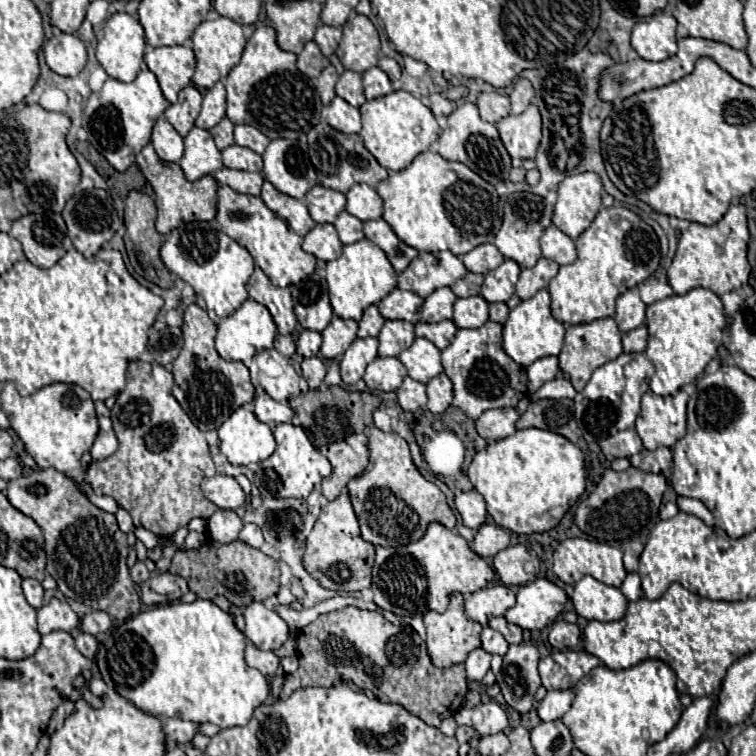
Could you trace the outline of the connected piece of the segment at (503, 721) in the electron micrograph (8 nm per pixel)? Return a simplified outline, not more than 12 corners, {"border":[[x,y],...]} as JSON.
{"border":[[496,701],[454,715],[458,725],[470,725],[480,735],[508,727],[506,713]]}

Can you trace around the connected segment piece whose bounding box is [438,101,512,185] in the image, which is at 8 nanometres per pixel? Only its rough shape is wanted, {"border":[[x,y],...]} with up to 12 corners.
{"border":[[462,103],[442,129],[438,153],[500,185],[512,169],[492,123]]}

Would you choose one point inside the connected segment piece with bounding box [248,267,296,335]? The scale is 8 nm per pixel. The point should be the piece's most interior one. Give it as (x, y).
(279, 301)

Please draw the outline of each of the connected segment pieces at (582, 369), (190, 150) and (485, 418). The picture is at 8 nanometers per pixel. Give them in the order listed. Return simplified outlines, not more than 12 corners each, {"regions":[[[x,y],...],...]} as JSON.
{"regions":[[[614,319],[566,325],[558,355],[574,389],[622,351]],[[206,129],[184,137],[180,167],[188,181],[222,167],[220,151]],[[488,409],[476,419],[482,439],[516,431],[516,409]]]}

